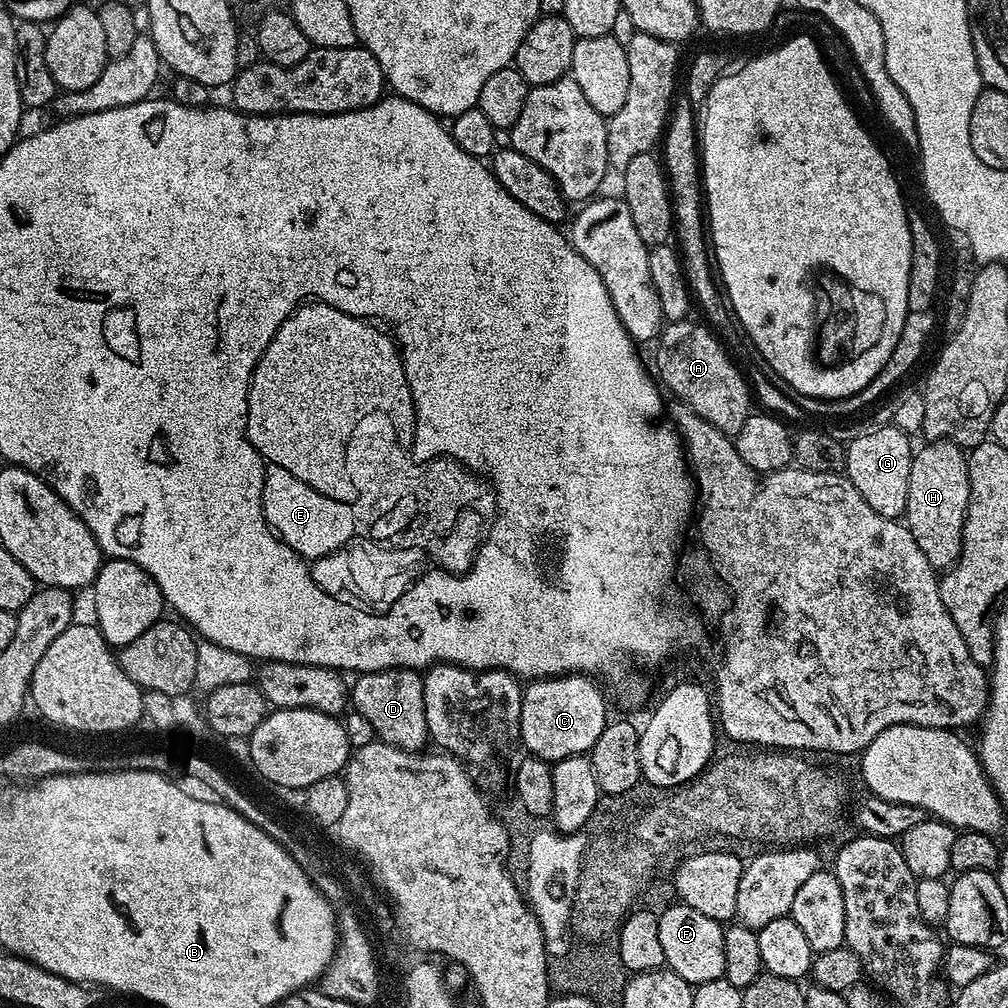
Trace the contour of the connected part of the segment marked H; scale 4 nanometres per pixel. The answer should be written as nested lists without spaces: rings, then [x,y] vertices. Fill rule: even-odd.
[[[934,440],[925,443],[925,448],[915,453],[910,470],[910,490],[906,494],[906,510],[903,519],[908,525],[914,542],[926,554],[926,562],[937,570],[947,570],[958,562],[964,537],[964,523],[968,517],[970,502],[970,478],[968,477],[968,458],[965,449],[953,440]]]

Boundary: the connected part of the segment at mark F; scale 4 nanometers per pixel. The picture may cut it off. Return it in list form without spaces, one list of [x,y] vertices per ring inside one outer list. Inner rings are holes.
[[[673,902],[664,913],[660,912],[658,917],[658,940],[662,942],[664,963],[669,972],[678,974],[678,978],[693,986],[724,979],[726,942],[725,925],[721,921],[706,918],[706,914],[694,910],[694,906],[679,902]]]

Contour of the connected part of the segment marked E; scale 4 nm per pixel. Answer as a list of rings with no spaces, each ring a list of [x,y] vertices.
[[[268,464],[265,467],[263,512],[269,527],[284,544],[295,550],[301,559],[311,562],[351,543],[348,534],[353,526],[348,508],[314,494],[300,478],[277,464]]]

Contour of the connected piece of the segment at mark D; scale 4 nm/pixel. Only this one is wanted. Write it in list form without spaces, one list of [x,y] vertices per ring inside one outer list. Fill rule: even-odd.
[[[391,668],[381,672],[361,672],[350,684],[350,704],[358,713],[371,722],[377,737],[385,744],[393,744],[407,752],[420,752],[423,744],[429,743],[428,727],[426,726],[426,702],[424,701],[424,678],[414,668]]]

